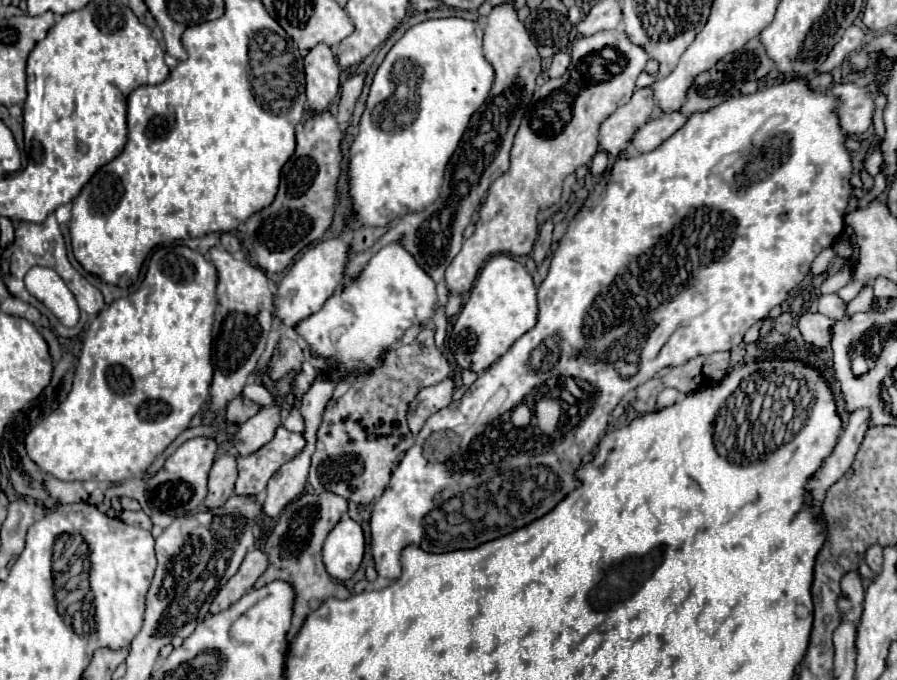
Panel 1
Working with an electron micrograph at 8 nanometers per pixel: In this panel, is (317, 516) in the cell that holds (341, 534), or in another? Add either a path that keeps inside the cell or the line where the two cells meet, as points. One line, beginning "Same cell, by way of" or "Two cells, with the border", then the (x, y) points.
Two cells, with the border (346, 583), (339, 582), (328, 573), (323, 562), (323, 546), (330, 531), (348, 513)

